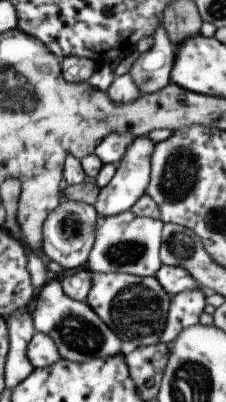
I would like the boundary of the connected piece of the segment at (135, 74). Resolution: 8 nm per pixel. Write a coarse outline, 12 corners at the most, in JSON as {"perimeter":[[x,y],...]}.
{"perimeter":[[162,23],[128,72],[139,96],[171,83],[175,51]]}

